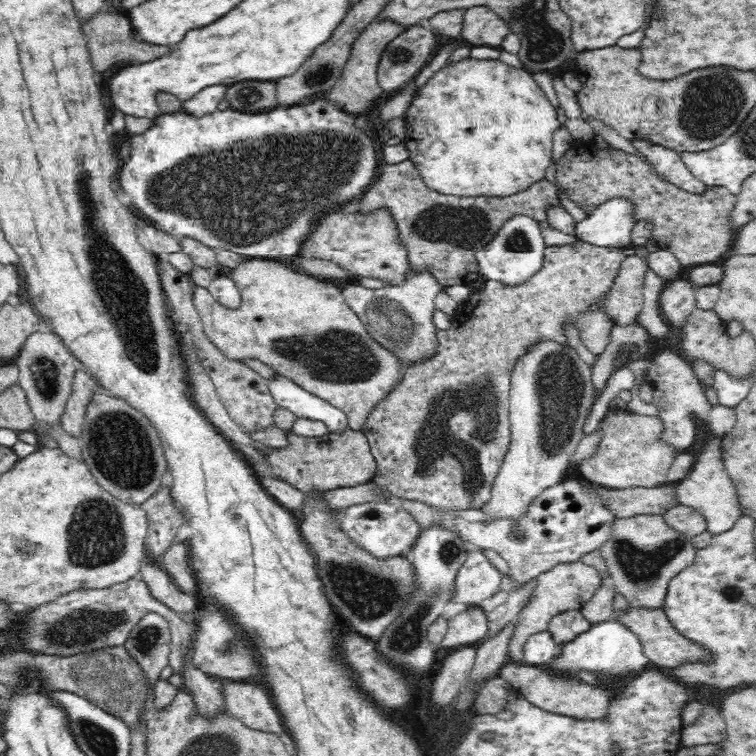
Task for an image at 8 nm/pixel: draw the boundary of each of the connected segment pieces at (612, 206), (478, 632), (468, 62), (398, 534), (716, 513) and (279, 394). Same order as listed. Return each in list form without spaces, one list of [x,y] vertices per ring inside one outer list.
[[[624,199],[602,204],[592,215],[576,223],[574,236],[598,247],[624,249],[630,244],[631,231],[635,227],[634,205]]]
[[[480,607],[467,608],[447,621],[447,633],[440,645],[442,648],[476,646],[490,635],[486,612]]]
[[[470,56],[452,65],[444,66],[438,72],[434,72],[434,76],[418,90],[418,94],[414,95],[404,117],[406,119],[406,137],[403,142],[409,152],[408,159],[414,161],[414,165],[418,169],[418,173],[422,175],[424,183],[441,194],[460,197],[494,196],[502,198],[514,193],[524,192],[524,190],[530,188],[531,184],[543,179],[546,168],[552,162],[552,144],[554,144],[552,136],[554,136],[554,130],[561,126],[558,123],[555,106],[538,86],[532,73],[523,68],[514,68],[500,59],[480,60]]]
[[[397,503],[354,504],[348,508],[336,509],[334,519],[350,539],[354,539],[362,549],[370,552],[370,555],[380,559],[402,555],[404,549],[414,547],[422,529],[412,517],[412,513]]]
[[[716,436],[712,440],[708,440],[695,460],[692,471],[684,480],[677,483],[675,492],[677,504],[697,510],[706,519],[707,530],[712,535],[730,530],[738,518],[743,515],[735,486],[724,468],[721,452],[720,437]]]
[[[280,373],[267,380],[269,391],[278,407],[287,408],[297,418],[307,418],[324,422],[329,432],[341,433],[350,429],[347,425],[347,414],[339,408],[322,400],[314,393],[308,392],[290,377]]]

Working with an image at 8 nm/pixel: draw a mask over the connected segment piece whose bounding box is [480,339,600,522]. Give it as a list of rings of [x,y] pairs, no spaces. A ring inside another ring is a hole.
[[[538,340],[528,352],[516,362],[512,370],[509,390],[509,421],[511,424],[511,441],[508,452],[504,455],[503,464],[495,476],[490,500],[482,506],[485,522],[494,522],[498,518],[520,520],[528,506],[546,490],[562,482],[570,466],[574,463],[574,454],[578,443],[584,437],[584,422],[593,408],[598,394],[592,384],[592,369],[582,360],[576,349],[562,346],[553,340]]]

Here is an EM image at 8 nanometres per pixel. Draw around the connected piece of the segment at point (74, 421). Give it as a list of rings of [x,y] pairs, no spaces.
[[[80,369],[75,371],[72,392],[66,401],[60,423],[70,435],[78,437],[82,434],[86,410],[92,396],[98,391],[98,383]]]

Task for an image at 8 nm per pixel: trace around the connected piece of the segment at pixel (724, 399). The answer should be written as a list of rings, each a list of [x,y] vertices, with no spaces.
[[[723,370],[715,371],[713,387],[718,395],[719,404],[728,408],[735,408],[737,404],[740,404],[741,400],[746,398],[752,381],[753,372],[750,376],[737,380],[737,378],[733,378]]]

